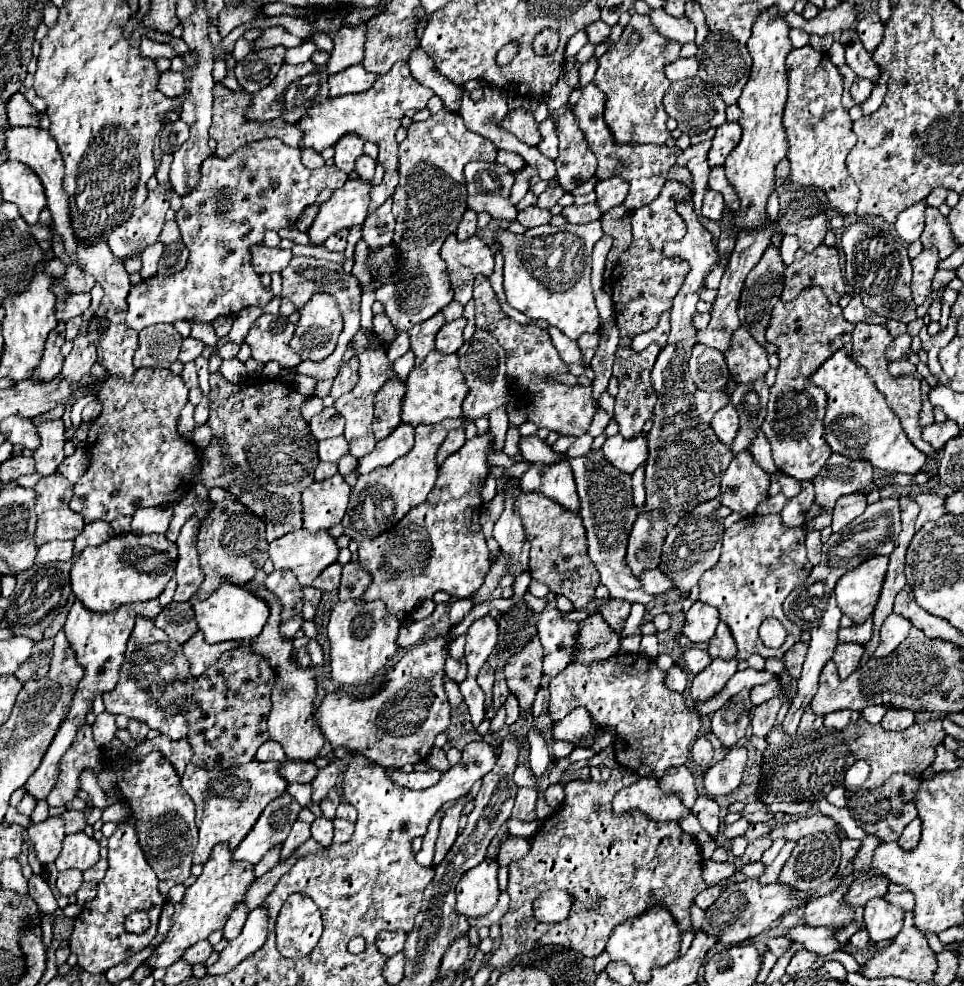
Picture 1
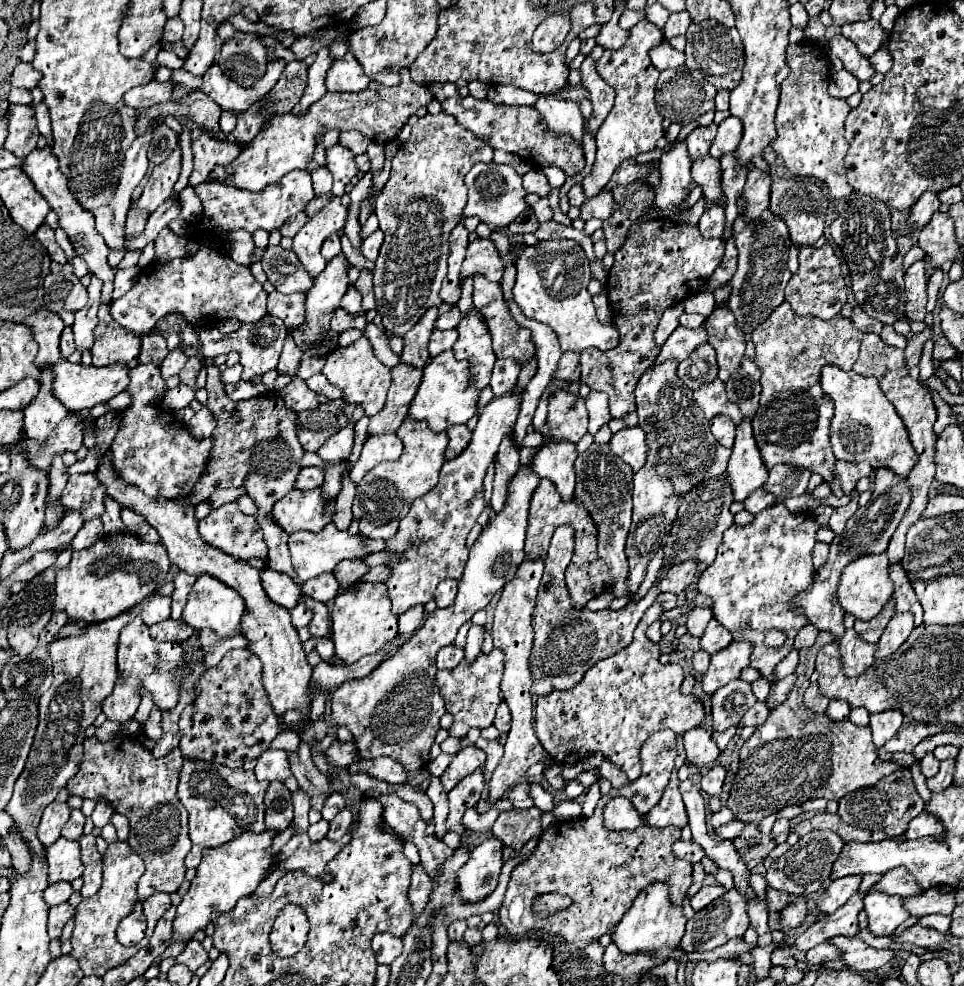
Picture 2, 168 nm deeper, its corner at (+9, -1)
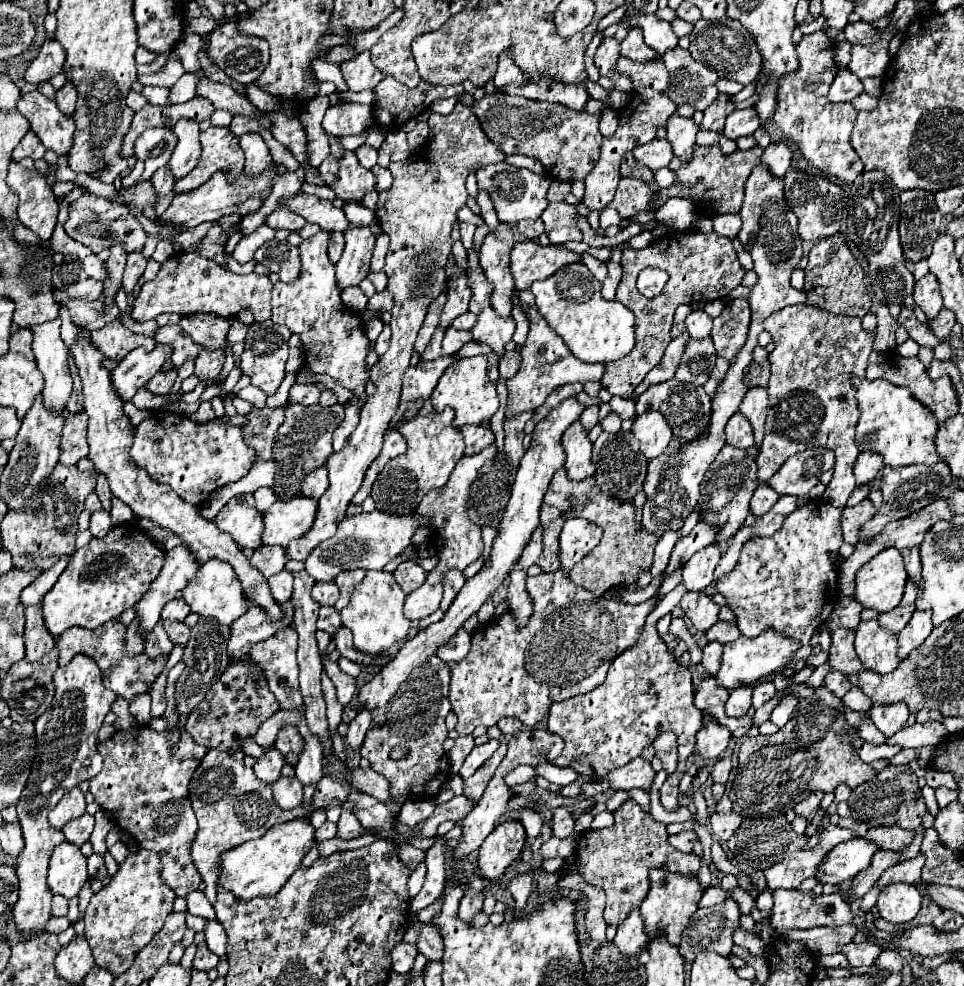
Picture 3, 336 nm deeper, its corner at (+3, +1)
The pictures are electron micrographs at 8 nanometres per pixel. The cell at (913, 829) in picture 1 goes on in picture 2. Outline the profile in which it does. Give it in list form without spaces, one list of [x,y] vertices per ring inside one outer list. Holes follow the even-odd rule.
[[[922,812],[918,814],[914,820],[910,820],[906,832],[904,832],[904,838],[906,840],[912,840],[912,838],[920,838],[920,836],[936,836],[936,834],[944,834],[944,828],[942,824],[934,818],[934,816],[928,816],[928,812]]]

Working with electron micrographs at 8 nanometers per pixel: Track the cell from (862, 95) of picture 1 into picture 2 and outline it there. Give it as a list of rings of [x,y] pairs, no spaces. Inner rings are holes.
[[[840,70],[840,72],[832,74],[828,92],[830,92],[830,96],[834,96],[834,98],[850,98],[854,92],[858,92],[858,80],[856,80],[856,76],[852,76],[850,72]]]

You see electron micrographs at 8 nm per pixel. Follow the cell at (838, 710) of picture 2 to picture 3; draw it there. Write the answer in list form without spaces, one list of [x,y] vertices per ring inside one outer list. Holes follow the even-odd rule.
[[[856,686],[842,698],[842,702],[846,708],[852,708],[856,712],[868,712],[872,708],[870,698],[866,698],[866,694],[862,694],[862,690],[858,690]]]

